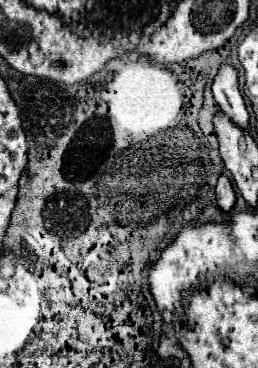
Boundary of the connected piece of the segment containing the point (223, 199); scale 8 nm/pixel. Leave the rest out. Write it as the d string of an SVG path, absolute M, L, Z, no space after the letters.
M220 173L218 177L218 183L216 183L216 201L218 201L218 207L222 211L230 211L234 207L234 189L232 189L232 183L228 179L228 173Z

